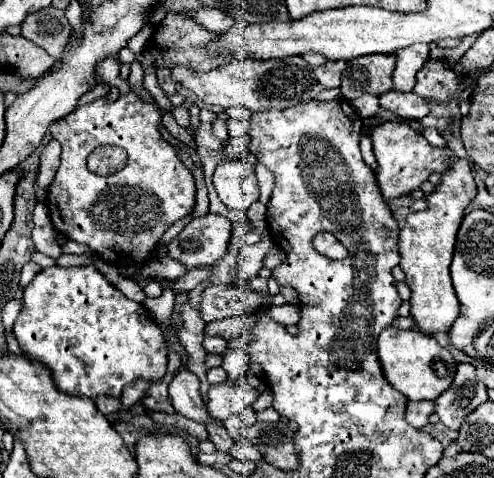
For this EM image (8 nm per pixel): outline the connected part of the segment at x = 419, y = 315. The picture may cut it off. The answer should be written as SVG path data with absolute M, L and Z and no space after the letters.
M451 156L451 168L441 174L441 182L427 196L427 210L411 212L405 218L405 226L399 234L401 268L405 270L405 282L411 288L411 316L421 332L449 330L459 314L459 302L451 284L449 264L453 260L455 240L465 210L477 194L471 164L463 158Z

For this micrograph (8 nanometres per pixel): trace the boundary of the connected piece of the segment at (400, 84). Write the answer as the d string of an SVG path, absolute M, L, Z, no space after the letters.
M411 44L395 52L397 66L393 74L393 90L411 92L415 86L415 74L429 58L429 44Z

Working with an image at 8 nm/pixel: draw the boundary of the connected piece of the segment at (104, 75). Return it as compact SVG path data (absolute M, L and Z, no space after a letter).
M106 58L101 61L96 68L98 85L106 84L109 87L116 86L121 94L127 94L131 88L127 80L120 77L119 58Z

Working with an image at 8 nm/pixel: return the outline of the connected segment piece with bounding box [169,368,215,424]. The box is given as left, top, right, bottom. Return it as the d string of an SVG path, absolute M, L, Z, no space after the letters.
M179 368L169 384L169 396L177 414L201 424L215 420L203 402L203 396L199 392L199 378L193 372Z

